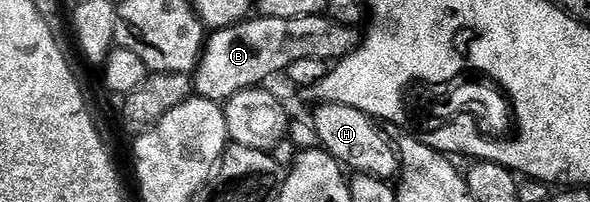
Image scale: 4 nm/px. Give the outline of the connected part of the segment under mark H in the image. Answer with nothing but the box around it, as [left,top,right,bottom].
[311,103,398,181]

